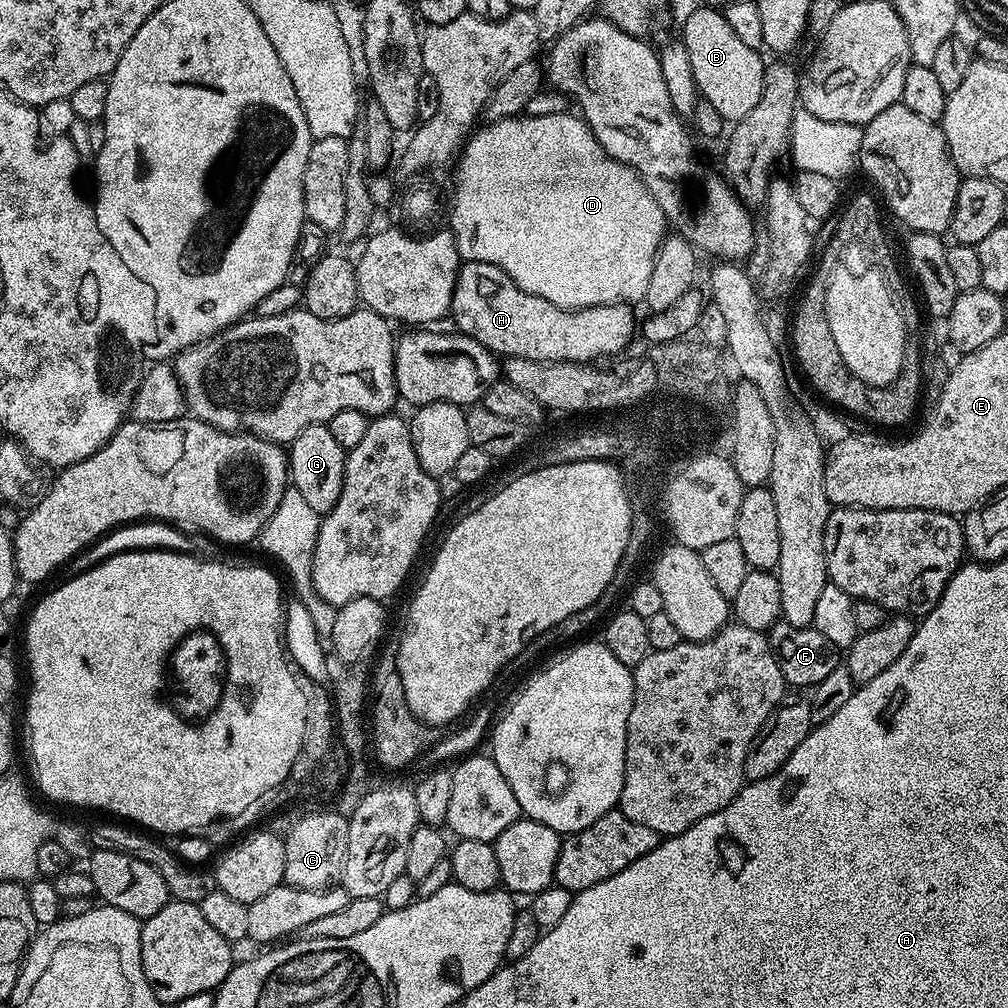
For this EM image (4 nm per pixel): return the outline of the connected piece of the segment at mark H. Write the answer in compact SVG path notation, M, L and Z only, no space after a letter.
M469 260L461 263L460 273L454 286L454 298L450 320L465 336L473 336L481 346L500 358L521 356L527 360L542 360L549 364L560 364L563 360L574 364L600 362L605 358L616 358L632 340L632 312L627 303L603 304L593 308L569 310L559 308L546 298L526 294L498 266L486 262Z

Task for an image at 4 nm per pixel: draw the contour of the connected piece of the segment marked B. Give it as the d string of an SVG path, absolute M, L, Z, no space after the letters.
M696 8L685 18L682 39L686 54L690 54L697 93L718 110L725 122L746 118L758 106L758 98L762 98L766 64L760 61L761 53L741 42L730 22L726 22L723 11L715 12L712 8Z

